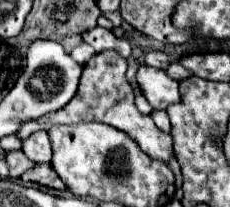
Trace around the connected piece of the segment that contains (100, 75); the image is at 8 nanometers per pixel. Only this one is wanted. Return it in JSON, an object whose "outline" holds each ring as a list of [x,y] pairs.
{"outline":[[[103,51],[93,55],[85,67],[83,67],[83,75],[81,75],[81,83],[79,83],[79,91],[77,95],[57,113],[49,113],[41,119],[35,121],[27,121],[21,125],[17,137],[19,139],[27,139],[29,135],[33,135],[35,131],[49,131],[51,127],[59,125],[73,125],[73,123],[87,123],[87,121],[101,121],[105,125],[111,125],[119,131],[125,131],[139,147],[143,153],[147,153],[151,159],[157,161],[169,161],[173,157],[173,141],[169,133],[163,133],[161,129],[155,127],[153,119],[149,115],[143,115],[137,111],[135,103],[133,103],[133,89],[125,79],[125,71],[127,71],[127,61],[117,53],[117,51]]]}

